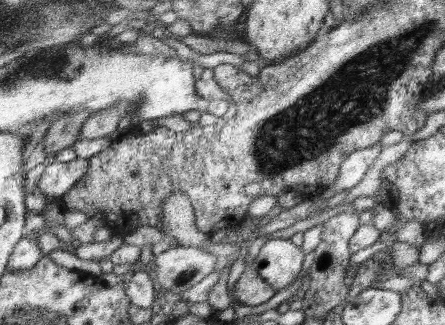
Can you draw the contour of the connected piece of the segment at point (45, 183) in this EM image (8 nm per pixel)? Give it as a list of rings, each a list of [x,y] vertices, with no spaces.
[[[79,157],[67,163],[53,162],[46,165],[36,186],[48,196],[61,197],[80,181],[88,167],[88,160]]]

